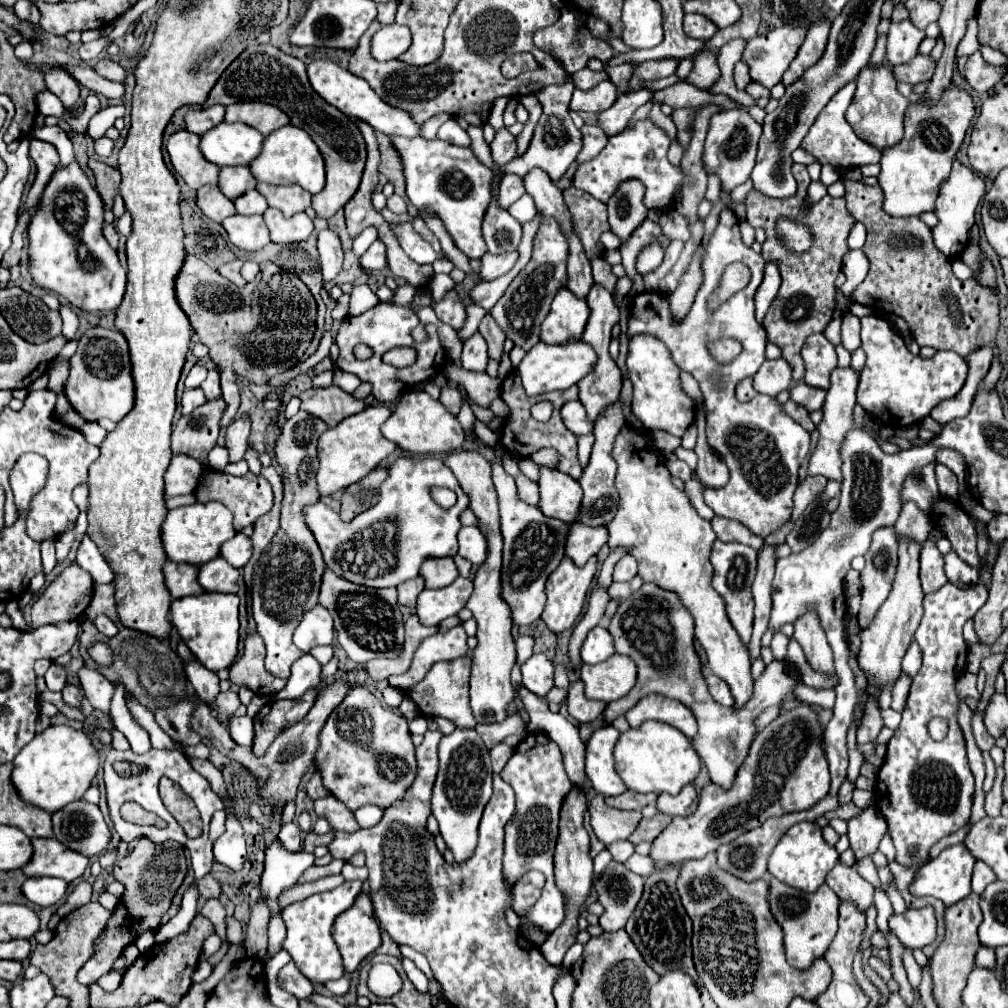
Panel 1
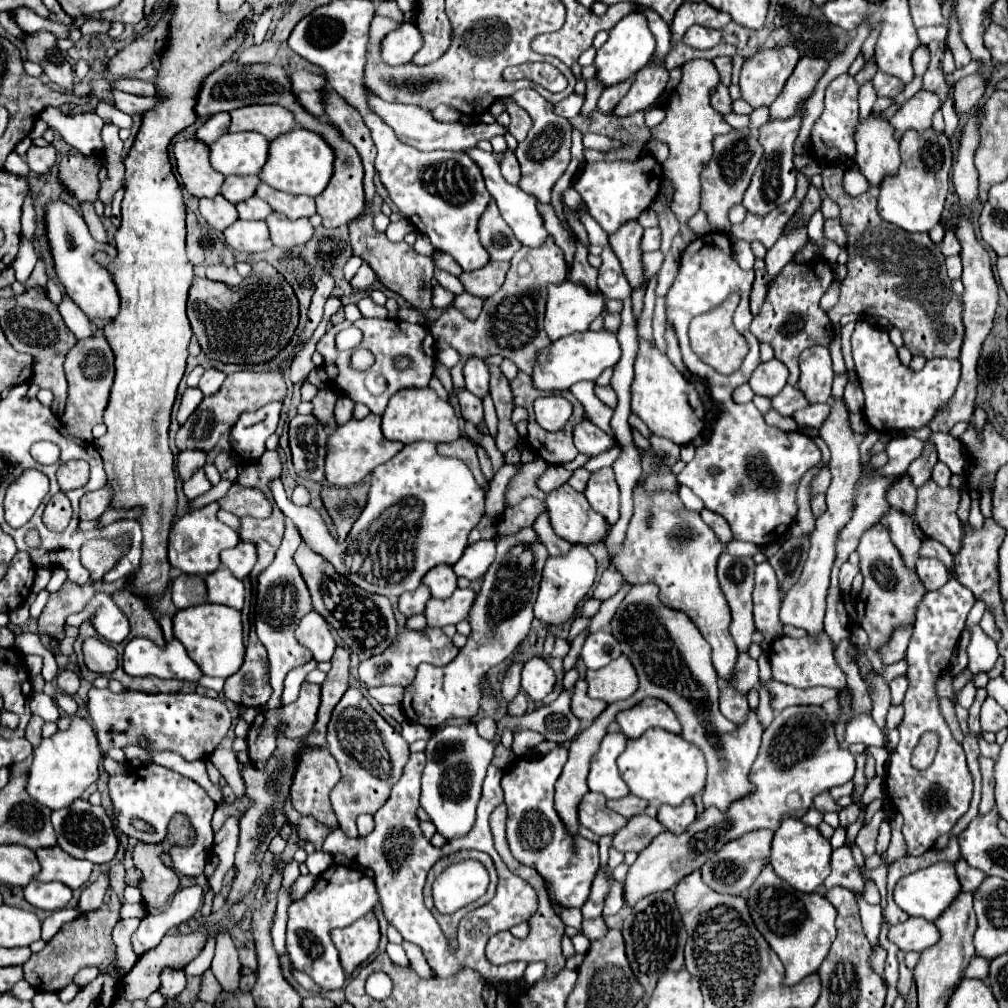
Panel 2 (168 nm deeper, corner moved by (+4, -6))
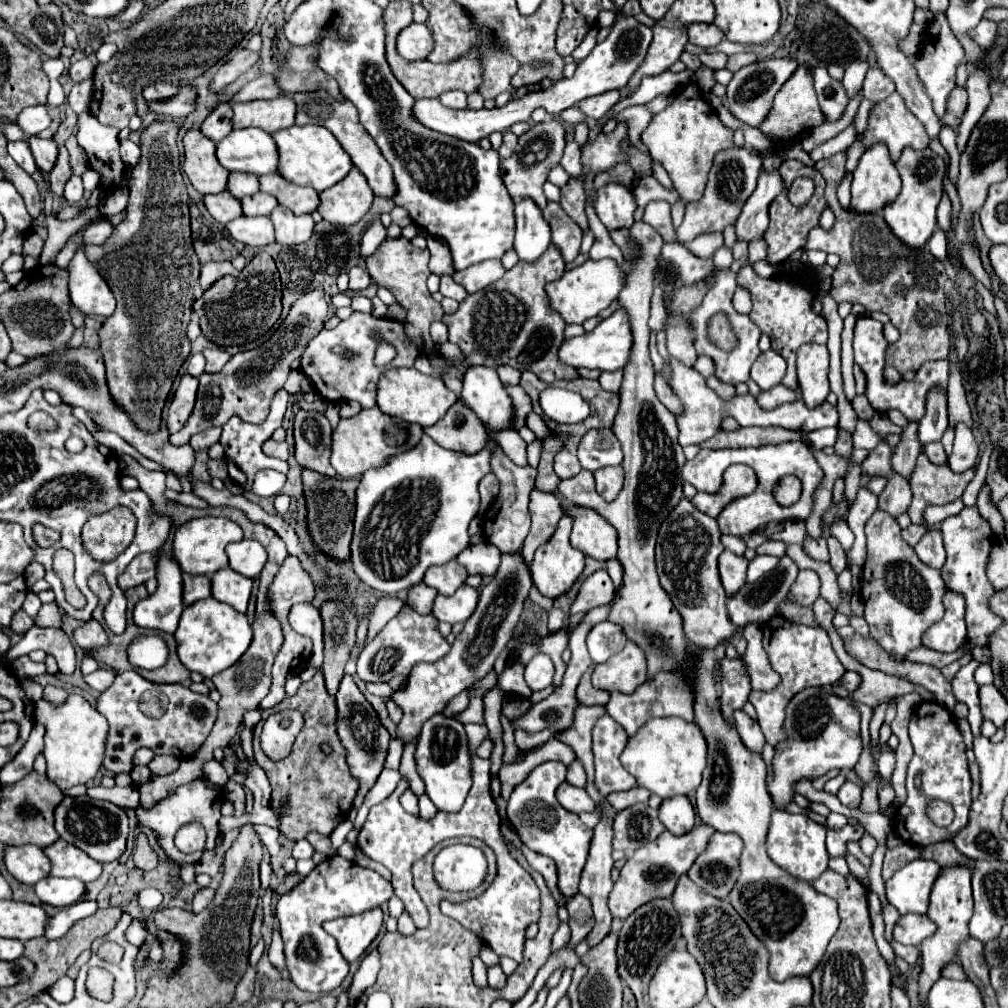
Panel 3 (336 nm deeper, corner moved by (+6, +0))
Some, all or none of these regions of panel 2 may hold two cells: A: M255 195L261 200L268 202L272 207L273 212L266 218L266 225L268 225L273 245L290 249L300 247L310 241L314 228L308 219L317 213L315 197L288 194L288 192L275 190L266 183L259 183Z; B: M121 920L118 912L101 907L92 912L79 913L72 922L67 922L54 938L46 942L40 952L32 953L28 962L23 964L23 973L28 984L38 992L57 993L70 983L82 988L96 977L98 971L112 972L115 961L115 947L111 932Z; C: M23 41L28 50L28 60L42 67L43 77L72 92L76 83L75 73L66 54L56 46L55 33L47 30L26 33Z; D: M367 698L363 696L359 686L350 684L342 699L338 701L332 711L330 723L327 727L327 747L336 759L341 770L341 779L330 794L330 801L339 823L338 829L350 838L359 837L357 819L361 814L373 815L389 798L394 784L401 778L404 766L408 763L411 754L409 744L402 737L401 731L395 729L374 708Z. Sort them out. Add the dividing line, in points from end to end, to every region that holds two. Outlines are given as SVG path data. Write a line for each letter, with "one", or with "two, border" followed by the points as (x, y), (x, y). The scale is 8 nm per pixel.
A: two, border (273, 211), (279, 211), (290, 219), (308, 218)
B: two, border (98, 970), (93, 965), (82, 967), (72, 977), (73, 982)
C: one
D: one

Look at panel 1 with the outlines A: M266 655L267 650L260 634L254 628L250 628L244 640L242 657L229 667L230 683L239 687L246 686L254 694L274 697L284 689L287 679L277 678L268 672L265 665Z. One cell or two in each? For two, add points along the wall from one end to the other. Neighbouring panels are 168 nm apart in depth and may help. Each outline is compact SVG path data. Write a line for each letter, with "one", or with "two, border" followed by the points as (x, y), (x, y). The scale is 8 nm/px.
A: one

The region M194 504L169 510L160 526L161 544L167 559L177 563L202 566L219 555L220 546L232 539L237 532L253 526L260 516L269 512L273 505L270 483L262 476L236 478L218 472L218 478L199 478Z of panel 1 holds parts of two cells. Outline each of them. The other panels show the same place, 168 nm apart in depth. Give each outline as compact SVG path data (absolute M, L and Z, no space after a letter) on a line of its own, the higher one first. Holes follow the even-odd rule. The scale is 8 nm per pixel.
M218 472L218 478L199 478L197 488L193 494L198 502L221 502L233 514L234 531L240 532L243 528L253 526L260 516L269 512L273 505L273 491L270 483L262 476L256 478L236 478L236 476L224 476Z
M218 501L194 502L169 510L160 526L161 544L167 559L177 563L202 566L219 555L220 546L237 534L233 528L233 514Z

